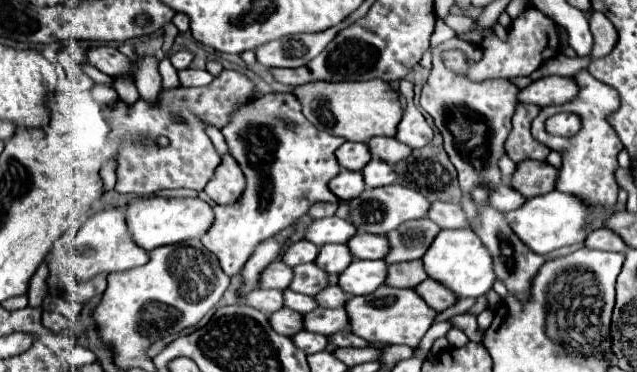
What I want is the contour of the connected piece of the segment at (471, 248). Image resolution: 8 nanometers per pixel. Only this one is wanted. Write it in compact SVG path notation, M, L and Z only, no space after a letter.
M469 228L441 230L437 238L433 240L431 248L427 250L427 254L423 256L423 264L425 264L427 274L433 280L443 282L447 288L451 288L461 298L485 296L493 288L493 282L495 282L491 254L479 240L479 236Z

